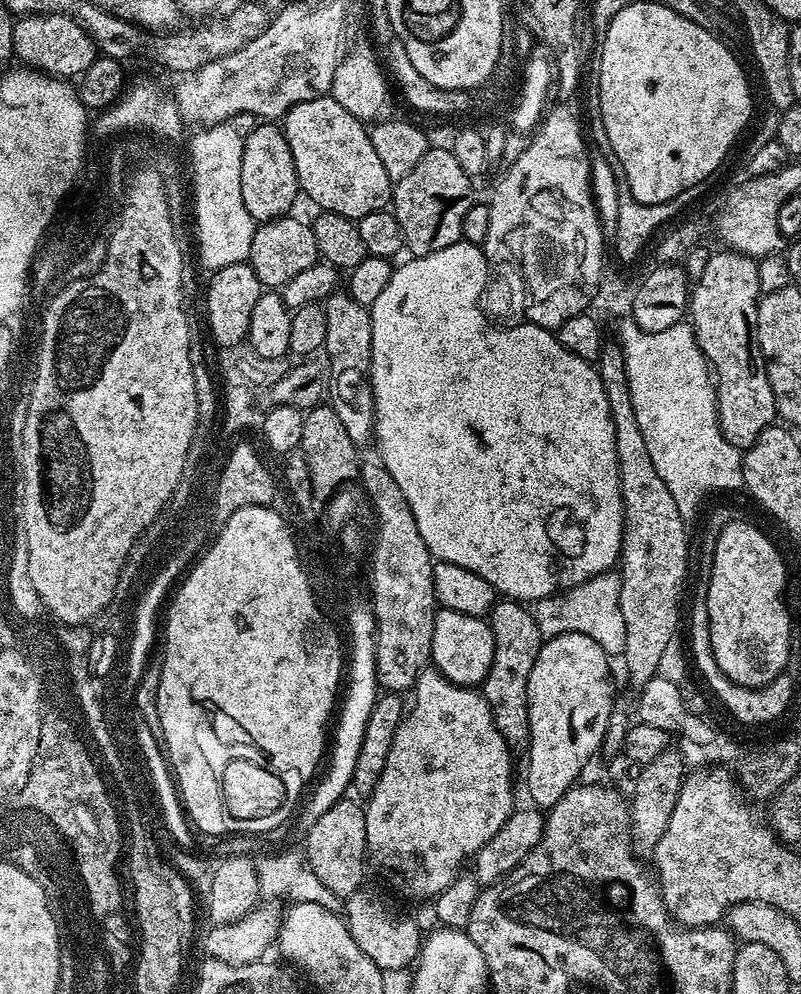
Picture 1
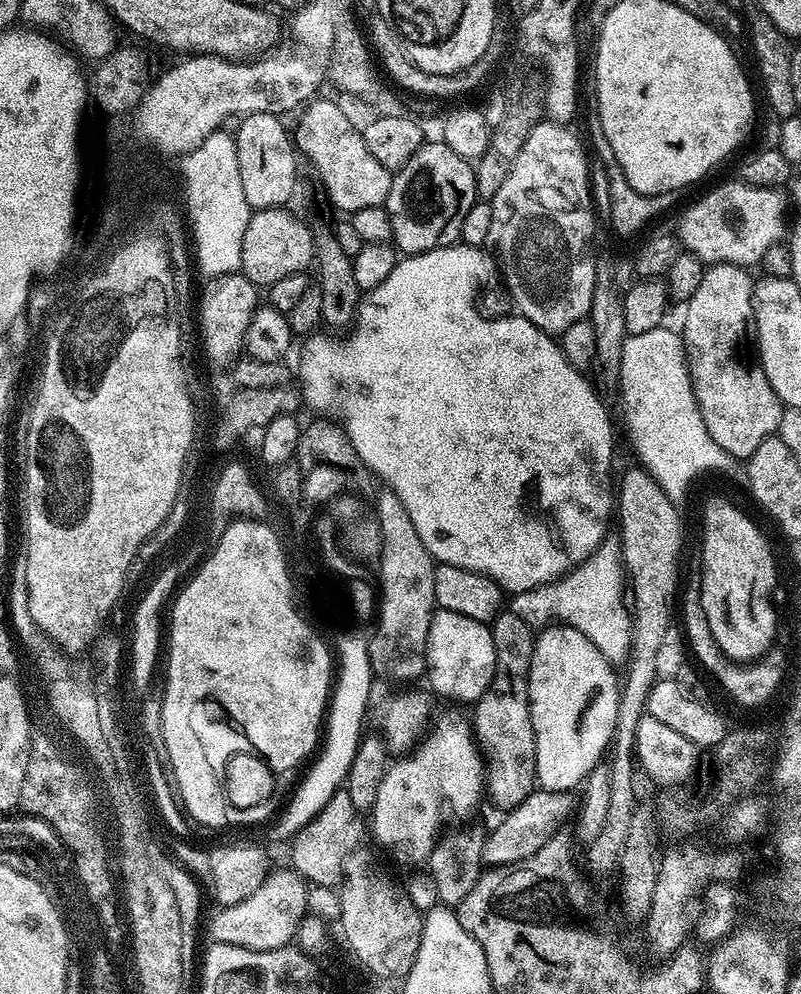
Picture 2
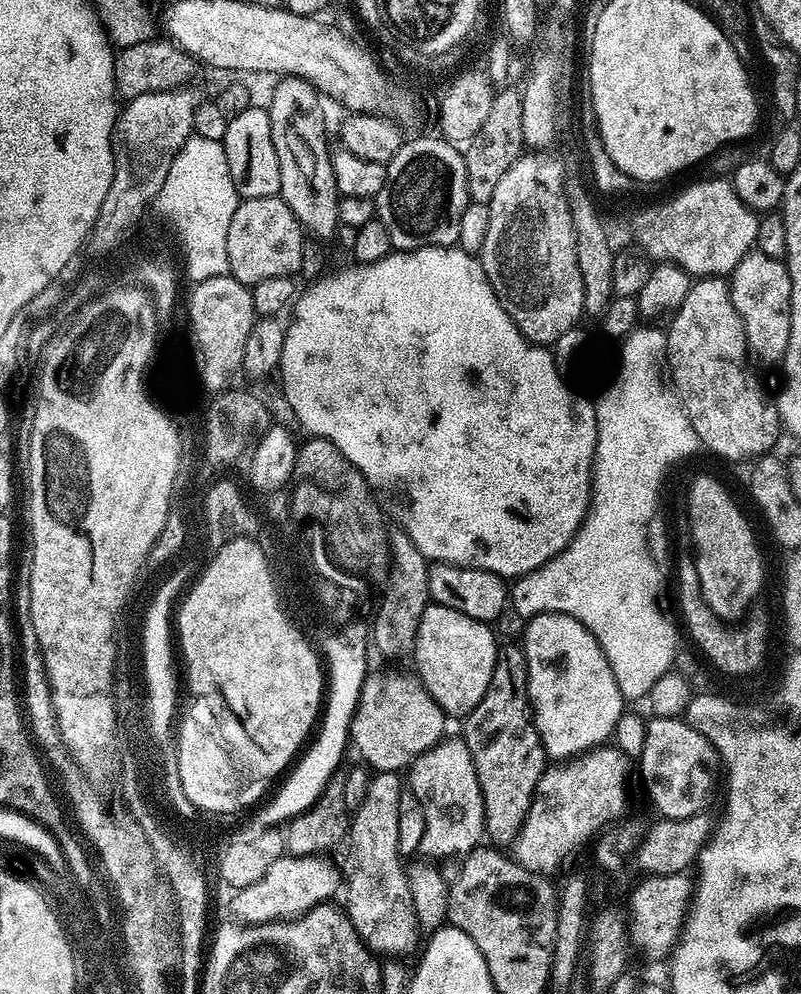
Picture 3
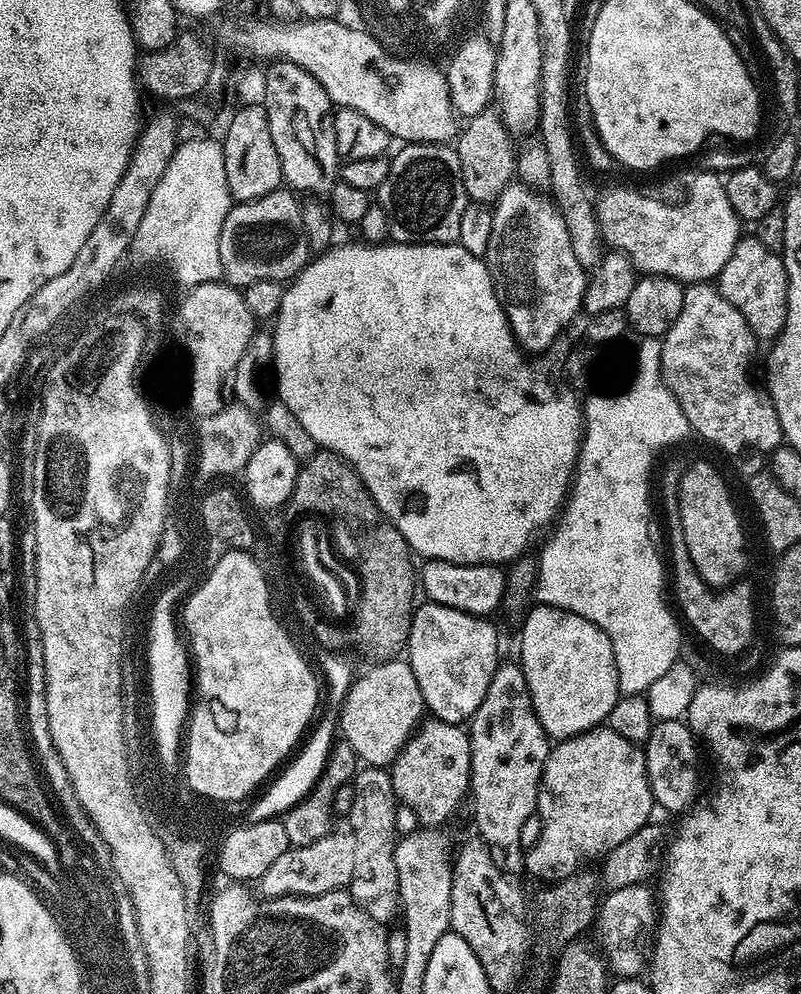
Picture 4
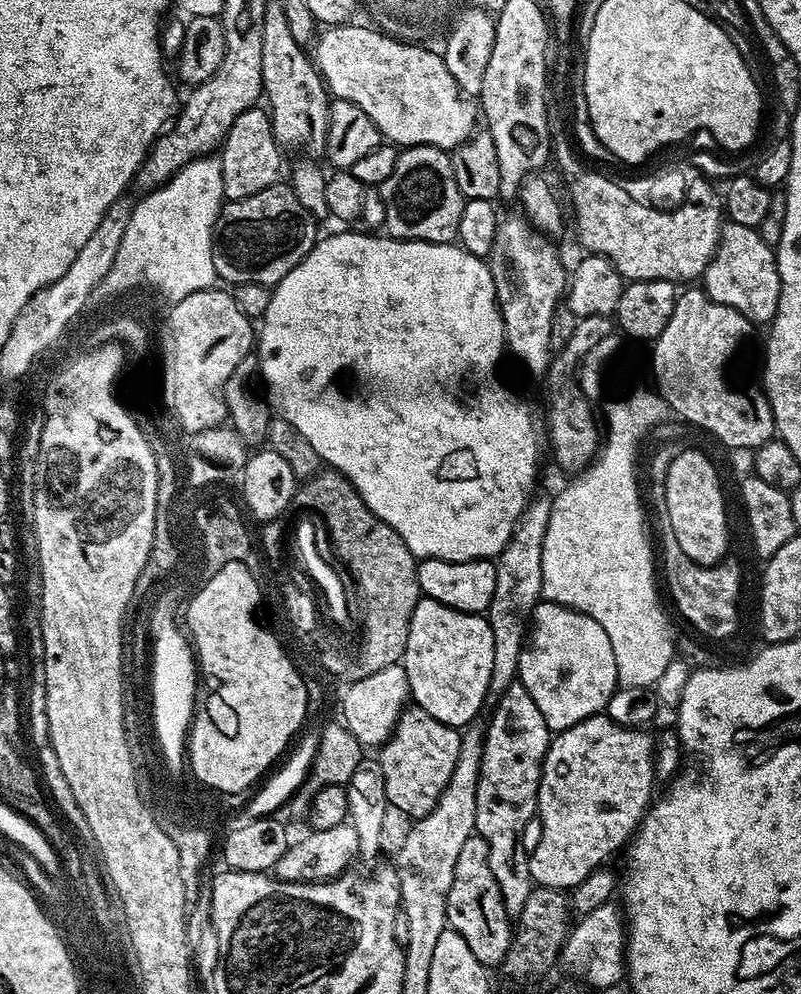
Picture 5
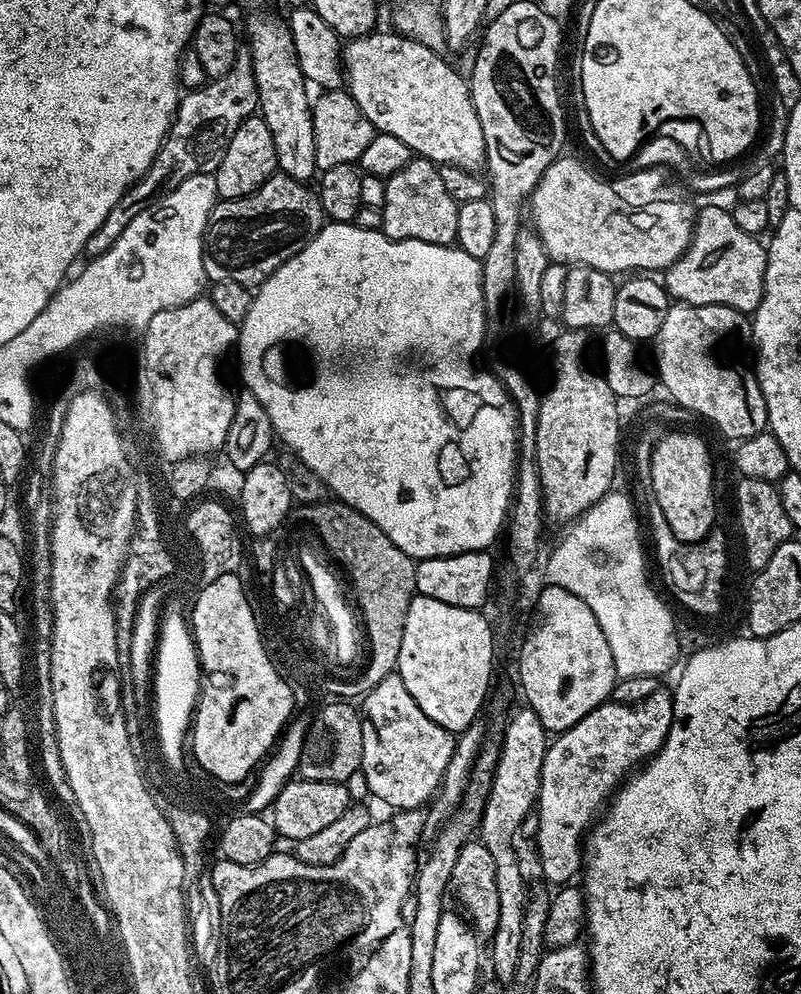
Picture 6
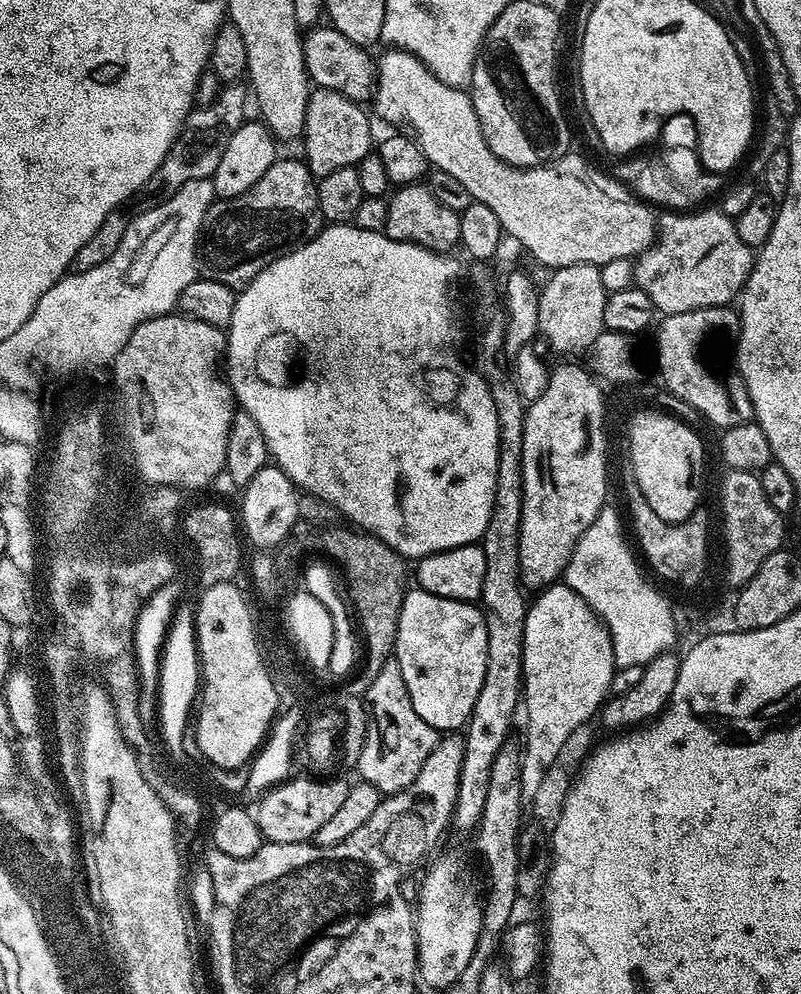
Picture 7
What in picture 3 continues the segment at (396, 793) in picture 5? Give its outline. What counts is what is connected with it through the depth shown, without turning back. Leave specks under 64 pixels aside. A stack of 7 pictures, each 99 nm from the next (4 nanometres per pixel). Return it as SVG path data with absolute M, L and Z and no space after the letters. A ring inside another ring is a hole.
M462 738L442 739L417 757L406 775L407 784L413 787L425 811L425 833L419 855L432 862L440 862L436 860L452 860L455 856L463 858L474 851L486 836L484 803L482 790L478 786L478 774L466 742Z

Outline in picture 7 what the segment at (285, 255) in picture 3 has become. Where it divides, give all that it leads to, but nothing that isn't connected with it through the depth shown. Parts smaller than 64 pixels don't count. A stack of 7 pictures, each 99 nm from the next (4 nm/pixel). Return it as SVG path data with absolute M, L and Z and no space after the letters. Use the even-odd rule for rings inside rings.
M278 158L270 166L270 170L266 170L266 174L262 174L262 178L258 178L258 182L250 186L250 190L246 190L246 194L238 194L229 200L213 199L208 213L204 216L200 235L196 241L197 273L205 280L222 282L226 286L240 290L258 273L266 270L270 262L310 242L326 224L322 210L318 206L317 183L317 177L312 175L312 171L308 169L303 159Z

